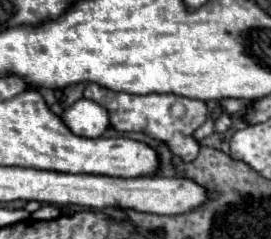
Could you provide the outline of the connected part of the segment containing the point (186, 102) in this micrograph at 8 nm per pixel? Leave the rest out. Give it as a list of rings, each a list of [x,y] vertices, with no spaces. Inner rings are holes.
[[[88,83],[84,89],[84,97],[100,103],[110,113],[110,125],[116,131],[144,131],[156,139],[164,139],[171,151],[184,159],[185,162],[194,161],[197,157],[200,145],[193,138],[192,133],[204,125],[208,107],[204,101],[186,99],[178,95],[160,95],[160,93],[148,93],[148,95],[130,95],[130,93],[116,93],[112,89],[100,87],[96,83]]]

